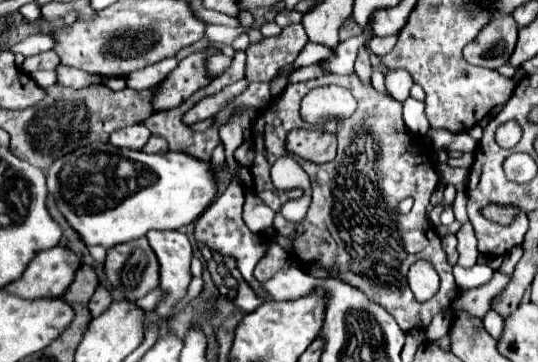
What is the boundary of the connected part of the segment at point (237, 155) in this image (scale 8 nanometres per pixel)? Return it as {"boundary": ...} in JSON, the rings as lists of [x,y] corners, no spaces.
{"boundary":[[[243,142],[243,144],[234,152],[234,158],[241,164],[250,166],[255,158],[254,144]]]}

